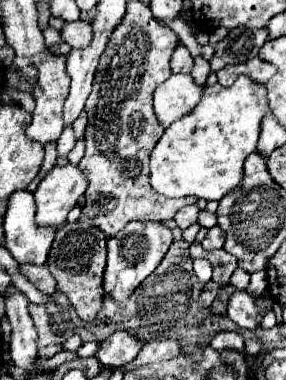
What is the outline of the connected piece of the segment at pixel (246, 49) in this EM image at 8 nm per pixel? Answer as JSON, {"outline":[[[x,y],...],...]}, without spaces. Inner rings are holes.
{"outline":[[[233,29],[215,45],[215,53],[209,61],[211,71],[219,71],[229,63],[243,63],[257,57],[261,45],[267,41],[267,29]]]}

